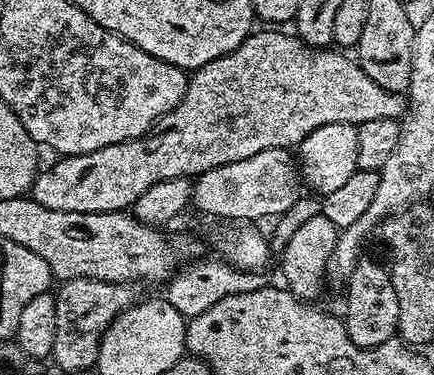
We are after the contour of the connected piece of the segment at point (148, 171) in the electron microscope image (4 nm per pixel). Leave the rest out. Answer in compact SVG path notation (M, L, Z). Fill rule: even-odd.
M260 28L248 35L248 39L238 48L234 48L234 52L230 52L226 56L222 56L218 60L212 60L208 64L203 65L200 70L195 71L188 79L188 87L182 96L182 100L177 106L164 114L159 122L140 138L134 140L126 140L122 144L110 144L106 148L98 148L98 152L86 152L85 154L69 154L61 157L60 162L53 164L49 170L41 169L35 180L32 182L30 197L38 204L42 204L42 208L50 208L54 212L114 212L115 210L127 211L138 200L138 196L142 196L142 192L146 192L146 188L151 188L153 184L158 184L162 180L174 180L175 178L195 179L197 176L206 173L208 170L218 168L219 165L232 164L235 161L246 160L247 157L254 156L255 153L263 152L267 149L282 149L299 147L304 138L310 136L315 129L321 128L322 125L338 124L350 125L359 128L362 123L370 120L382 120L383 118L399 119L406 110L406 98L404 94L395 94L389 90L383 90L378 84L374 84L374 80L370 80L370 76L366 76L366 72L360 67L359 61L347 58L347 53L337 52L332 48L313 48L304 43L301 38L297 38L295 33L288 32L283 34L280 28Z

